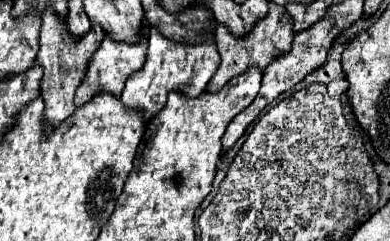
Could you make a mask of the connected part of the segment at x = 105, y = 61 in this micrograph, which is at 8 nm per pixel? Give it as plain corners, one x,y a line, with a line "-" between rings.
147,24
143,28
143,38
137,44
125,44
125,42
113,42
111,38
105,38
99,46
99,50
93,54
87,74
81,82
81,86
77,88
75,94
75,106
83,106
83,102
91,100
95,94
101,92
109,92
113,96
121,96
123,92
123,82
127,82
127,78
131,74
135,74
135,70
139,70
139,66
143,66
145,62
145,52
147,52

